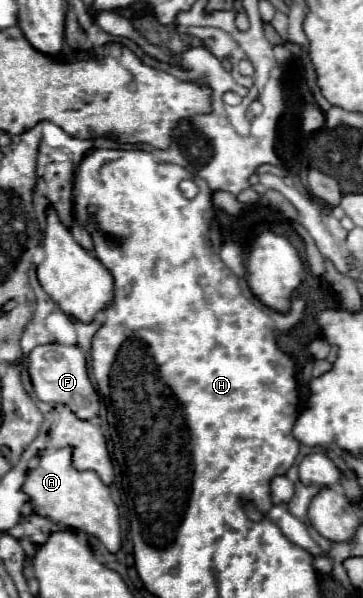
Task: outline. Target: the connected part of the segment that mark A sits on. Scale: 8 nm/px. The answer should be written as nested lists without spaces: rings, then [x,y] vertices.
[[[70,447],[44,451],[38,459],[38,465],[26,477],[24,493],[30,495],[34,503],[34,513],[48,517],[64,527],[82,529],[98,537],[110,553],[116,553],[120,549],[118,507],[110,497],[110,489],[100,481],[100,477],[94,471],[76,471],[72,467]]]

